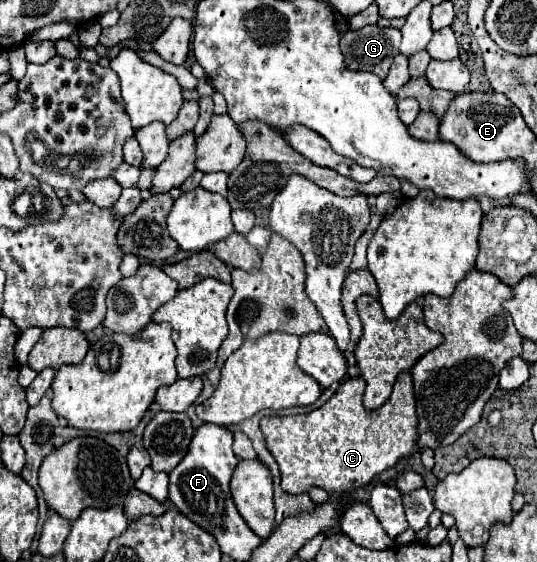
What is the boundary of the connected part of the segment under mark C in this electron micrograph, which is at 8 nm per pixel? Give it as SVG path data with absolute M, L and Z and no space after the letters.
M400 372L396 378L392 396L384 406L376 410L366 410L362 406L362 396L366 382L362 378L348 378L338 392L318 410L312 410L306 416L266 416L260 422L260 428L266 436L266 446L276 458L282 474L282 490L288 494L302 494L312 486L320 486L330 494L354 492L356 488L366 486L374 476L394 468L400 460L408 458L416 448L416 406L414 406L414 388L410 372Z

